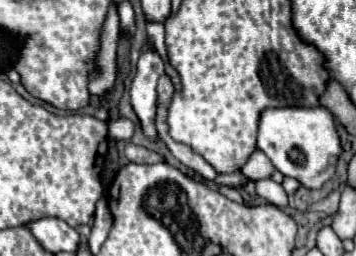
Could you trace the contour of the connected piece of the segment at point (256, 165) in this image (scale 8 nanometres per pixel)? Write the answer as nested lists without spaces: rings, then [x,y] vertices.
[[[255,151],[251,155],[251,159],[247,161],[247,165],[243,167],[243,173],[253,179],[253,181],[259,181],[259,179],[265,179],[265,177],[271,177],[271,173],[275,171],[273,163],[267,159],[267,155],[263,151]]]

